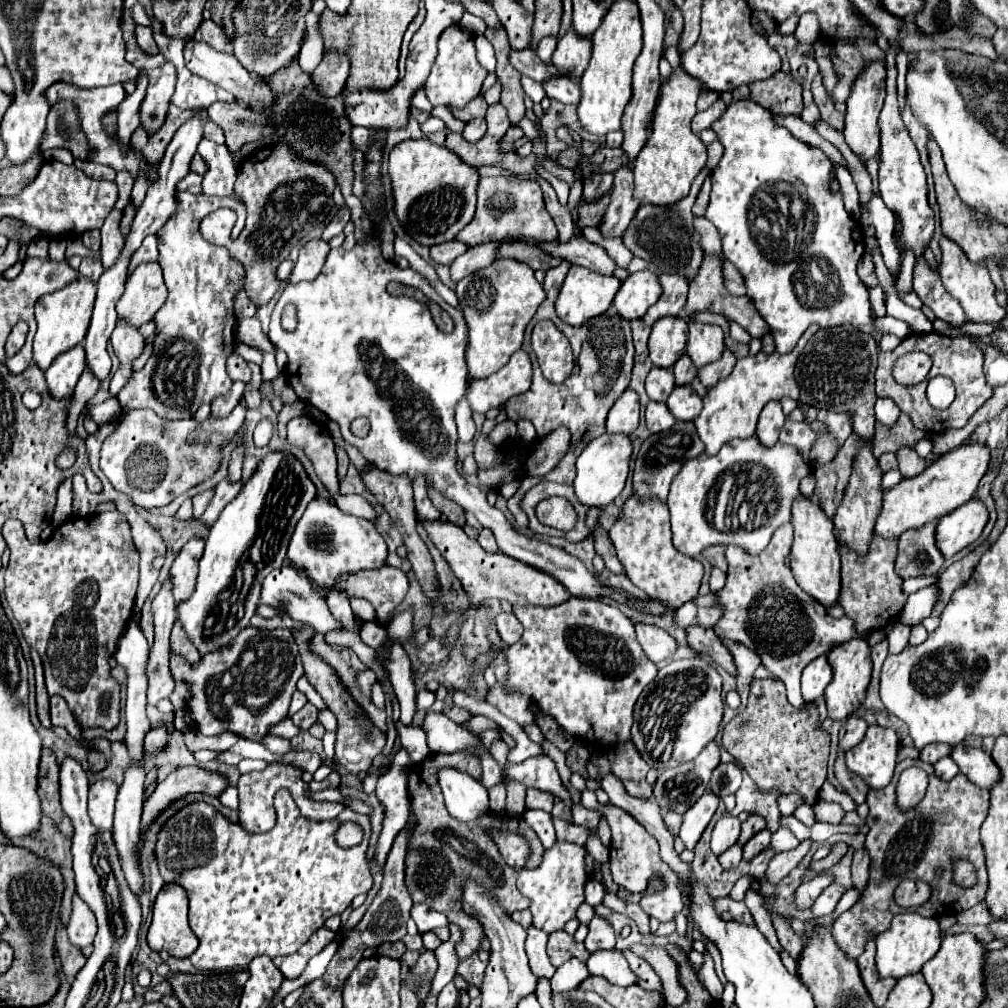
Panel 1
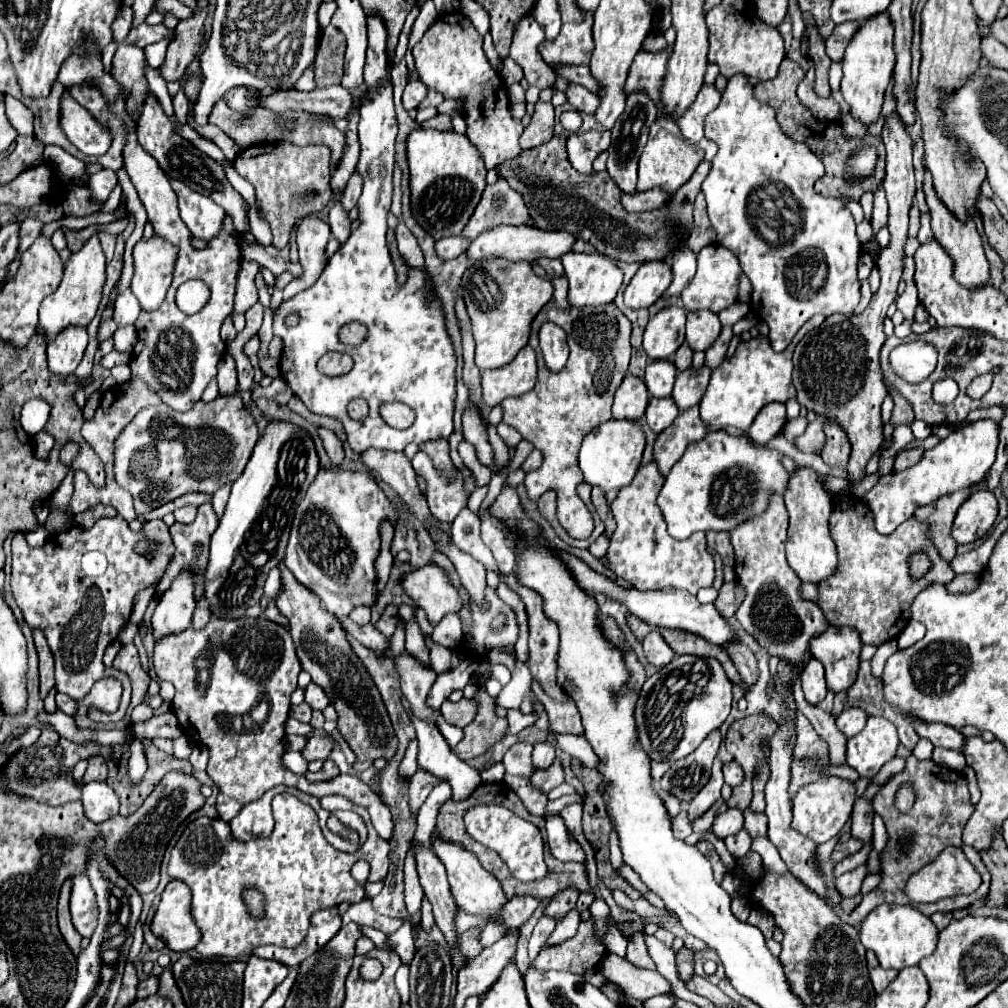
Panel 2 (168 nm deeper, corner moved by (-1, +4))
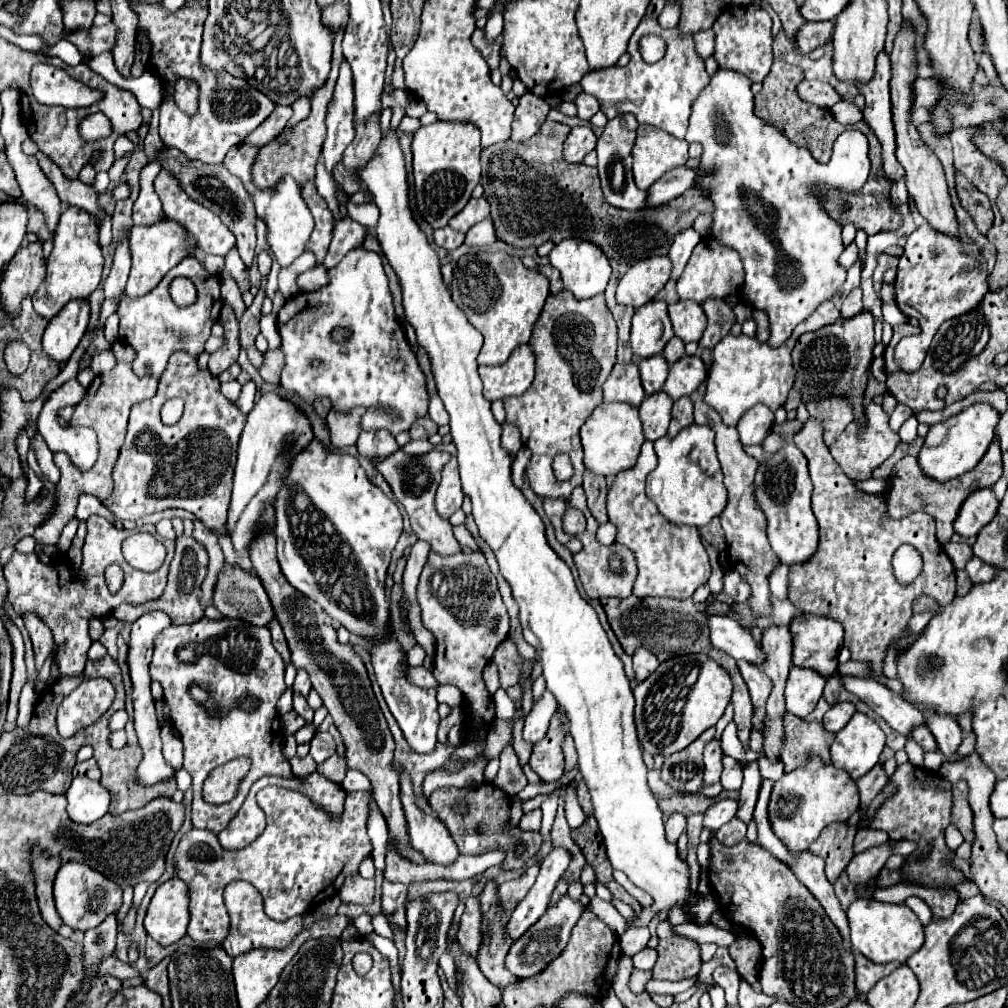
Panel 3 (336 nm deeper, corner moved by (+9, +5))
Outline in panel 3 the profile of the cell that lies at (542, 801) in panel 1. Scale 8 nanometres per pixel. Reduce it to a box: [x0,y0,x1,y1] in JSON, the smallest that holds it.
[529,708,567,782]

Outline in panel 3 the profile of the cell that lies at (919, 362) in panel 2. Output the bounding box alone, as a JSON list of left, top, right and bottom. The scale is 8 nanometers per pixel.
[895,224,989,370]

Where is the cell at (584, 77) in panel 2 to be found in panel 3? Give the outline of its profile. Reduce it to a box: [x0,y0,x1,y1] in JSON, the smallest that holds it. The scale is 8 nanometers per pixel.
[581,16,709,138]

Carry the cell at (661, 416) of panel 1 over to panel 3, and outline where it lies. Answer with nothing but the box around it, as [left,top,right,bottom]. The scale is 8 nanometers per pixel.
[639,392,673,442]

